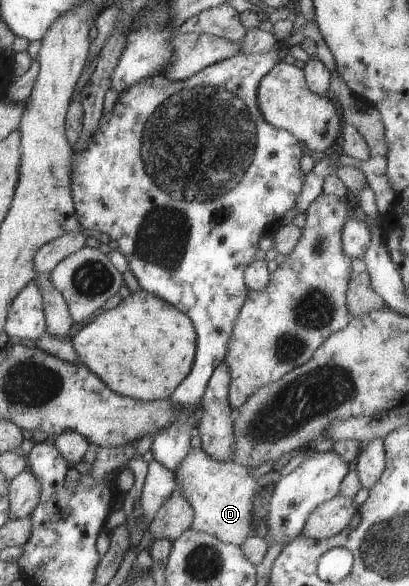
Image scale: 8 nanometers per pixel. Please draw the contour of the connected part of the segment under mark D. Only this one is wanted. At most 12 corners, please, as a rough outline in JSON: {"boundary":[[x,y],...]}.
{"boundary":[[191,449],[174,474],[192,529],[241,547],[260,485]]}

